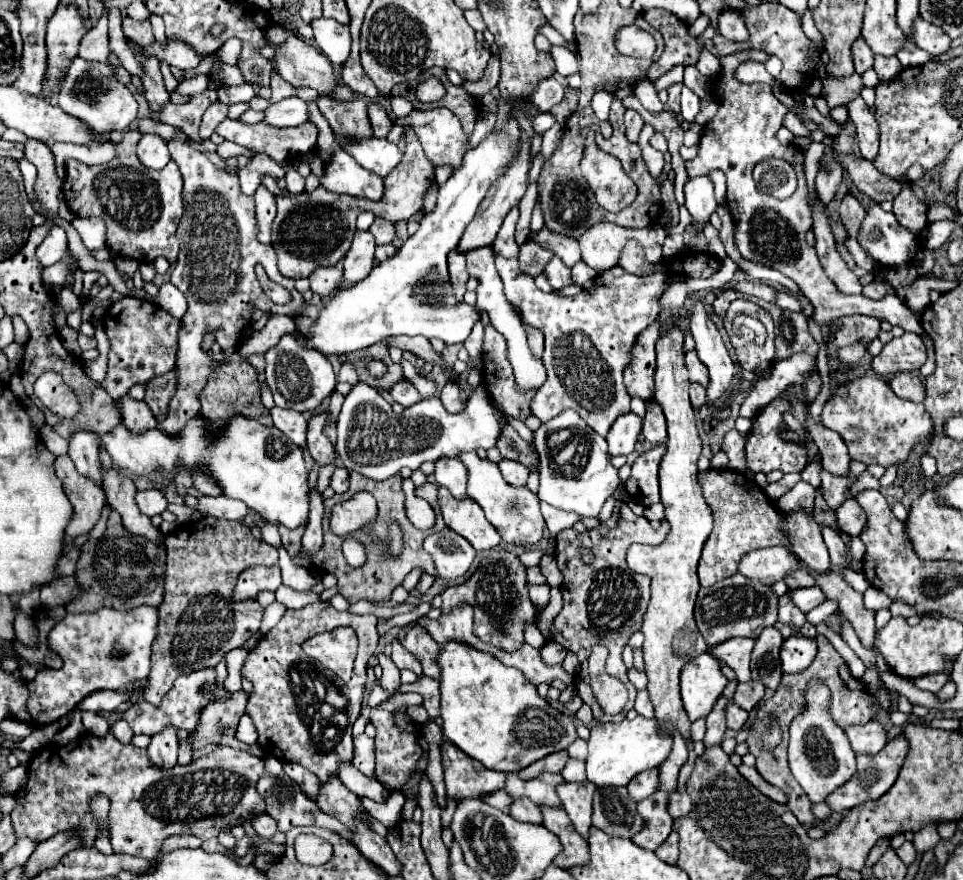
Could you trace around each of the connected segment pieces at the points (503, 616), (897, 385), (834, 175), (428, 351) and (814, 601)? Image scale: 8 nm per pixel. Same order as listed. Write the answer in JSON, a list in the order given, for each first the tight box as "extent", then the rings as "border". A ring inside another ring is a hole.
[{"extent":[442,551,536,653],"border":[[[498,551],[492,559],[482,559],[478,569],[472,573],[468,581],[462,585],[446,587],[442,593],[442,611],[446,613],[446,599],[456,599],[454,603],[460,605],[466,601],[474,607],[474,635],[490,643],[506,653],[514,653],[524,645],[524,629],[528,623],[534,623],[536,607],[530,601],[528,595],[528,583],[526,583],[526,567],[520,563],[518,555],[512,551]]]},{"extent":[890,373,926,403],"border":[[[898,373],[896,377],[890,379],[890,387],[902,399],[908,399],[908,401],[914,401],[914,403],[924,403],[926,389],[924,389],[924,385],[922,385],[918,375]]]},{"extent":[816,165,842,205],"border":[[[834,165],[834,169],[830,171],[830,175],[818,175],[818,177],[816,177],[818,195],[820,195],[820,199],[822,199],[826,205],[828,205],[828,203],[832,201],[832,197],[836,195],[840,181],[842,181],[842,167],[840,167],[840,165]]]},{"extent":[384,337,440,365],"border":[[[388,337],[384,341],[388,347],[398,347],[402,351],[410,351],[416,357],[422,357],[424,361],[432,361],[434,365],[440,365],[440,355],[432,349],[430,341],[426,337]]]},{"extent":[788,585,826,613],"border":[[[814,585],[814,587],[804,587],[804,589],[790,589],[790,591],[788,591],[788,597],[790,597],[790,601],[792,601],[802,613],[812,611],[812,609],[818,607],[822,601],[826,601],[822,589],[818,589],[816,585]]]}]

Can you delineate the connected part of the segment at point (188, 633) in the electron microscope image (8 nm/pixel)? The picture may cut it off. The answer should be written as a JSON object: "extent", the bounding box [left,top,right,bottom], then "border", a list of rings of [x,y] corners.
{"extent":[142,517,278,705],"border":[[[202,517],[196,523],[184,523],[166,539],[166,575],[164,599],[158,625],[158,637],[152,645],[152,669],[142,699],[160,705],[174,679],[198,669],[216,667],[224,653],[248,641],[258,627],[236,627],[236,613],[230,613],[230,595],[238,575],[252,565],[276,565],[278,551],[252,535],[242,521]]]}

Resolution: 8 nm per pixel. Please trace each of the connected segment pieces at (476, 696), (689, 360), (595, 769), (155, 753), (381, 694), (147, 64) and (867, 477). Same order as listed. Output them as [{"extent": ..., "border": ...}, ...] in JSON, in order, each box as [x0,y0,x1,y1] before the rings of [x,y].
[{"extent":[436,641,578,771],"border":[[[446,641],[436,655],[436,665],[440,667],[438,683],[442,735],[466,755],[480,761],[486,769],[520,771],[554,751],[566,749],[578,737],[574,723],[566,713],[560,713],[544,697],[540,697],[536,687],[526,681],[522,671],[502,665],[502,661],[498,661],[492,653],[474,649],[472,645],[460,641]]]},{"extent":[684,351,710,387],"border":[[[690,351],[690,353],[686,353],[684,359],[686,359],[686,367],[690,371],[690,381],[692,383],[700,383],[702,387],[708,387],[710,375],[706,373],[706,365],[698,359],[698,355],[694,351]]]},{"extent":[586,715,672,787],"border":[[[638,715],[634,721],[624,719],[620,723],[596,723],[590,729],[588,739],[588,759],[586,759],[586,773],[588,781],[596,787],[622,787],[638,775],[640,771],[658,767],[672,749],[672,737],[660,735],[656,731],[656,721]]]},{"extent":[148,725,178,767],"border":[[[166,725],[166,729],[162,729],[162,733],[156,733],[152,737],[152,743],[148,745],[148,755],[150,755],[152,763],[158,767],[176,765],[178,731],[172,725]]]},{"extent":[368,681,392,707],"border":[[[378,681],[374,683],[374,687],[372,687],[372,693],[370,693],[370,697],[368,697],[368,707],[376,707],[376,705],[380,705],[382,701],[386,701],[386,699],[390,699],[392,695],[390,693],[386,693],[380,685],[378,685]]]},{"extent":[136,53,170,115],"border":[[[142,53],[136,55],[136,59],[142,61],[144,65],[144,77],[142,77],[142,85],[144,85],[144,97],[150,105],[150,109],[158,115],[162,113],[162,107],[170,101],[170,95],[164,87],[164,81],[162,81],[162,73],[160,73],[160,61],[158,59],[148,59],[148,57],[142,57]]]},{"extent":[850,471,880,495],"border":[[[864,471],[862,475],[860,475],[860,479],[852,485],[852,489],[850,489],[850,495],[856,495],[856,493],[860,493],[860,491],[864,491],[865,489],[880,489],[880,482],[878,479],[874,479],[868,471]]]}]

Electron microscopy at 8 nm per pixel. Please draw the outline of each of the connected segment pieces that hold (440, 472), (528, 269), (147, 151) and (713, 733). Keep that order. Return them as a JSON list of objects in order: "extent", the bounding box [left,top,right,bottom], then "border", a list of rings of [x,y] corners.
[{"extent":[434,457,466,499],"border":[[[442,457],[442,461],[436,461],[434,477],[438,485],[448,487],[456,499],[466,497],[466,467],[460,459]]]},{"extent":[518,241,552,277],"border":[[[526,241],[526,243],[520,247],[520,257],[518,257],[518,261],[520,261],[520,267],[522,267],[524,273],[530,273],[532,277],[536,277],[536,275],[542,273],[542,269],[544,269],[546,263],[550,261],[550,257],[552,257],[552,253],[546,251],[546,249],[542,249],[538,243]]]},{"extent":[138,133,170,169],"border":[[[146,133],[138,141],[138,159],[150,169],[162,169],[170,161],[170,151],[160,135]]]},{"extent":[704,697,726,749],"border":[[[720,697],[718,703],[714,705],[712,713],[706,717],[706,735],[704,735],[704,745],[708,749],[708,745],[720,745],[726,733],[726,719],[724,719],[724,707],[726,707],[726,699]]]}]

